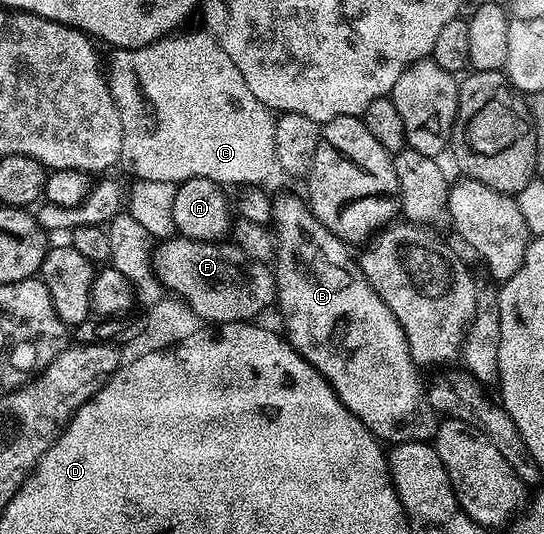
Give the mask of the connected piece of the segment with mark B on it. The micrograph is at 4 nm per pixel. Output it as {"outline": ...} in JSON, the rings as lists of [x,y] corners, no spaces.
{"outline":[[[291,193],[272,198],[270,224],[275,248],[275,303],[278,308],[281,306],[284,338],[326,379],[339,401],[343,401],[346,409],[359,417],[378,440],[389,445],[429,443],[437,431],[439,416],[429,403],[426,384],[421,384],[421,375],[417,372],[420,371],[419,365],[411,357],[409,342],[395,313],[391,313],[382,298],[371,289],[348,244],[315,218],[302,196]]]}

